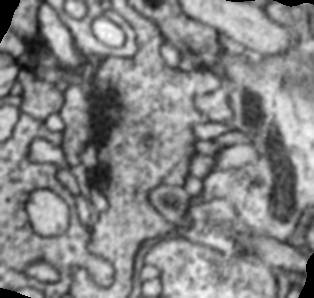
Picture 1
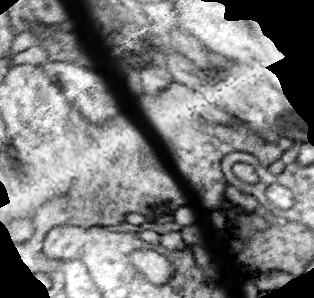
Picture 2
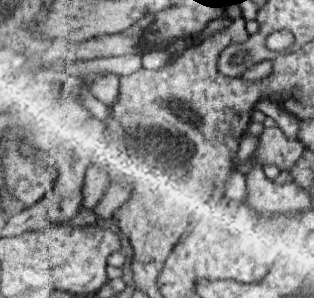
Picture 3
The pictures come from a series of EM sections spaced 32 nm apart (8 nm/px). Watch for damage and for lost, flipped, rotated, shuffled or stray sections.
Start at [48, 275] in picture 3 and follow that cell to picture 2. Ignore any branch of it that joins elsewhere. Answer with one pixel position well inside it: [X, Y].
[48, 136]

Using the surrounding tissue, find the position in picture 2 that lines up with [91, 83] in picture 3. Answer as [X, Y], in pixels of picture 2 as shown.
[147, 59]

